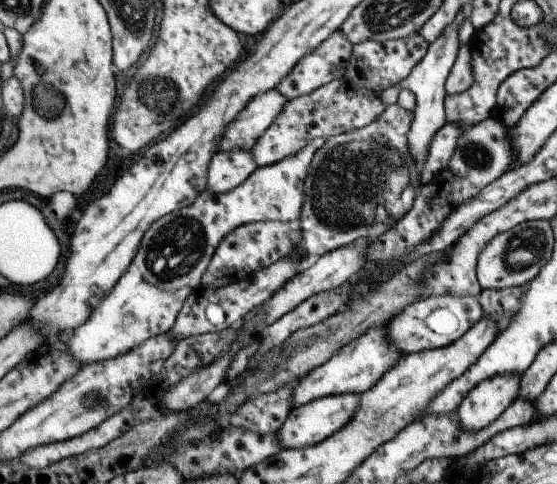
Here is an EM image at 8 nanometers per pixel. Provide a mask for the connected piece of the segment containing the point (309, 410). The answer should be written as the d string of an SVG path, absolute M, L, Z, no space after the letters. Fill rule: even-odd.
M343 393L343 395L324 396L313 399L305 405L293 407L285 422L277 429L277 443L282 449L299 449L313 446L323 442L327 437L342 429L358 409L359 397L356 393Z

